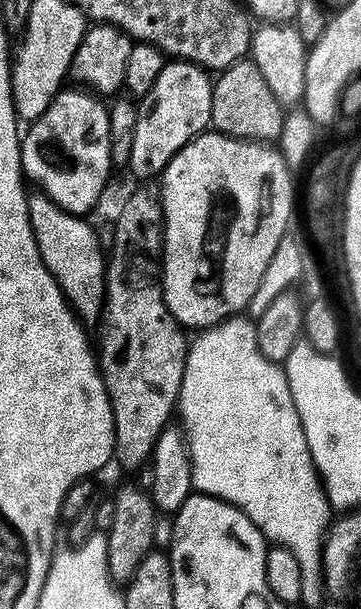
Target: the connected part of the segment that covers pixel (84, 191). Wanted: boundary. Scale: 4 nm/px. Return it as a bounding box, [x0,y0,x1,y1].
[19,86,113,217]

